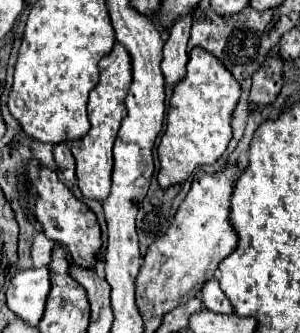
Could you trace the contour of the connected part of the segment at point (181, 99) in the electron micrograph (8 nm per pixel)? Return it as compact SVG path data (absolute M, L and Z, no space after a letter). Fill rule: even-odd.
M193 47L189 53L187 75L173 89L167 111L167 129L157 147L161 171L159 185L165 189L183 183L197 167L215 163L231 141L231 113L239 101L239 83L225 69L225 65L209 51Z

